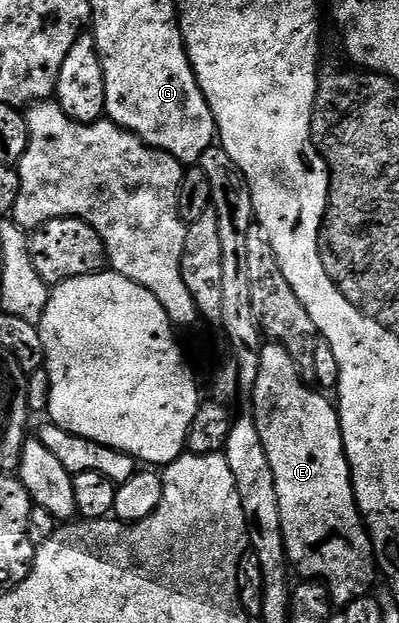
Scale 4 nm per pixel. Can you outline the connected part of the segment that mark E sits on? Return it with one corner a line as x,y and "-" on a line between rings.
265,343
261,350
258,382
250,389
251,411
262,446
266,446
266,458
270,458
270,470
274,470
288,563
295,571
297,568
301,572
301,577
325,584
333,601
343,606
354,602
354,598
369,595
371,588
368,587
378,576
378,565
372,551
372,539
368,537
368,529
364,527
352,489
352,471
344,453
337,405
333,401
331,404
323,391
315,387
307,388
303,383
307,384
286,349
280,344

